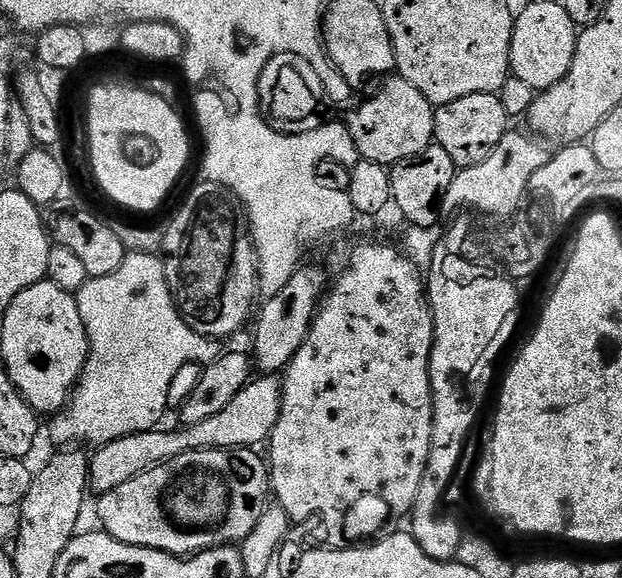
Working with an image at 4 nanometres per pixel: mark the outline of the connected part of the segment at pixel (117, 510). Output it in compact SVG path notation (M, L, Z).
M237 449L234 451L187 451L186 453L182 453L170 461L166 461L162 465L158 465L154 469L150 469L146 473L134 477L130 481L126 481L126 485L118 485L118 489L110 489L109 491L103 492L97 498L100 500L96 503L96 515L100 518L99 526L107 535L114 537L118 541L122 541L126 545L149 547L150 549L158 549L159 551L165 551L171 555L181 557L197 555L200 551L209 551L215 547L231 547L233 545L243 544L244 539L250 537L250 533L254 533L254 525L258 525L264 508L269 506L270 503L270 467L265 460L263 463L256 454L257 452L252 449Z

